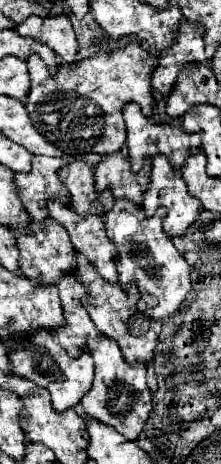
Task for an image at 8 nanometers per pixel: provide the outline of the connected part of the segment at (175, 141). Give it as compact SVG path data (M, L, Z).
M138 104L124 106L124 120L126 120L126 130L128 130L126 146L130 154L148 156L148 158L154 158L156 154L164 154L168 162L174 166L174 170L180 170L184 166L184 160L188 158L188 154L194 154L196 150L202 148L200 134L186 134L180 128L180 124L158 124L154 118L146 118Z

